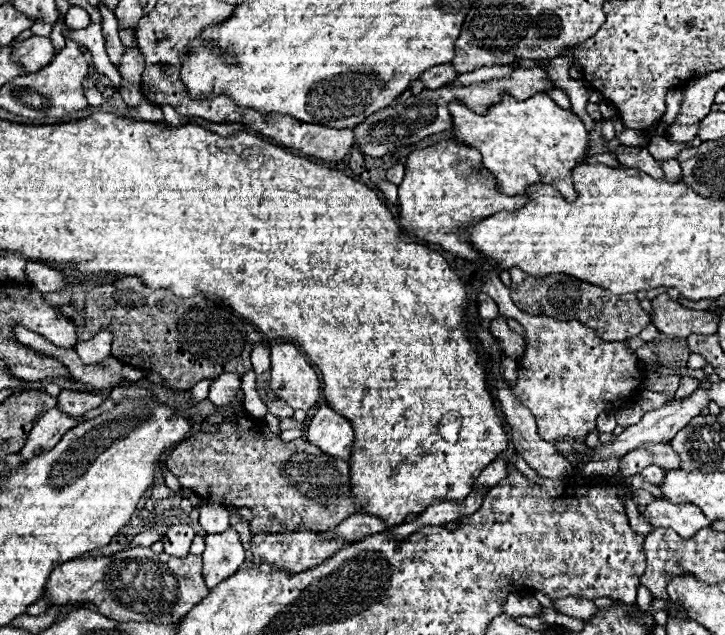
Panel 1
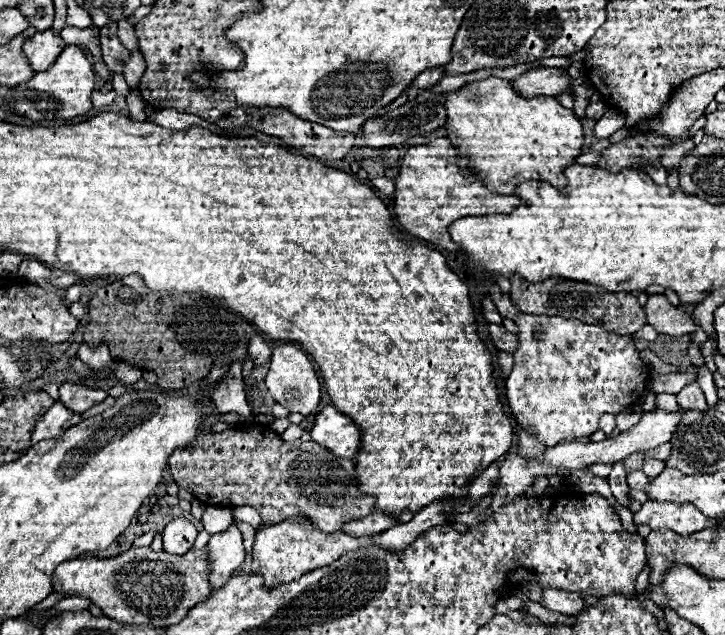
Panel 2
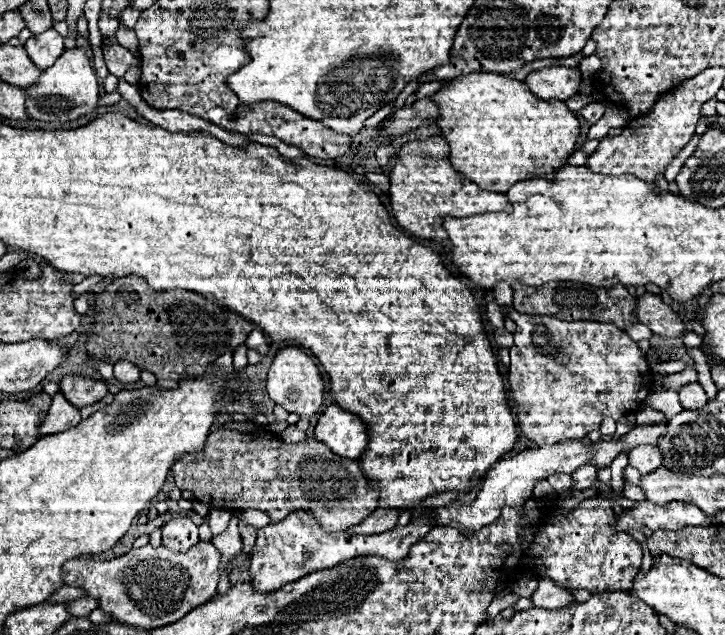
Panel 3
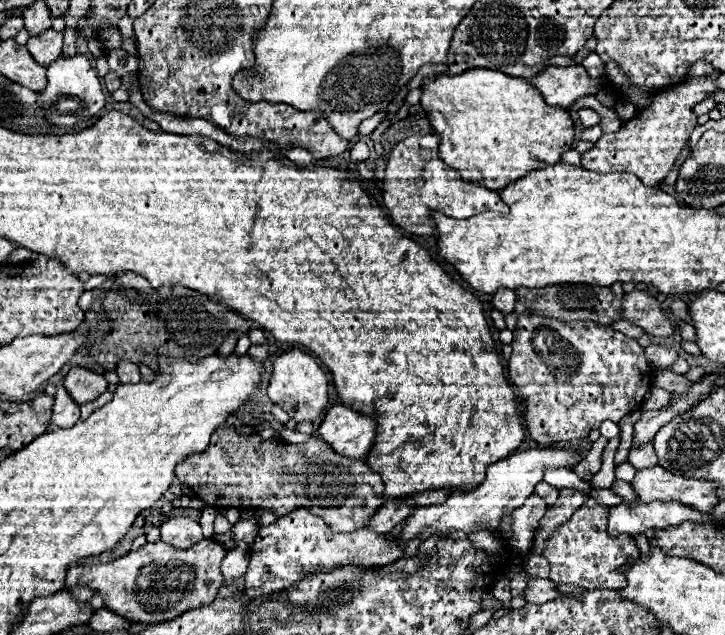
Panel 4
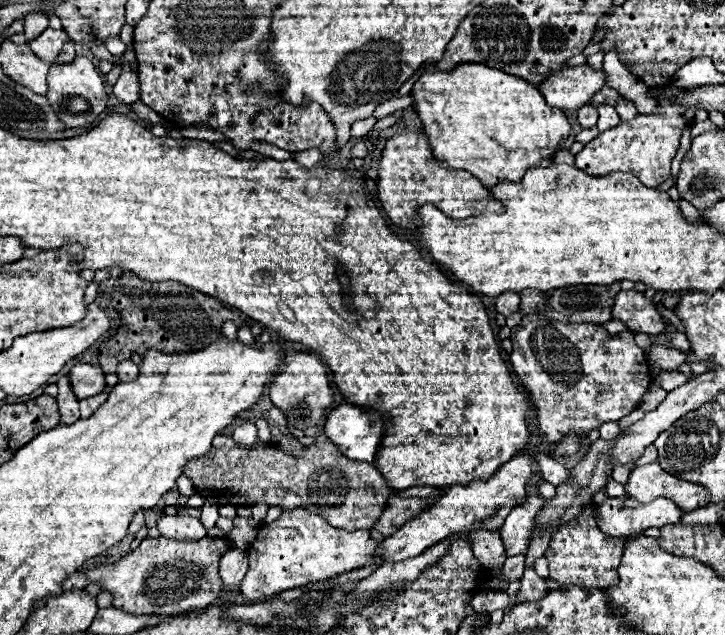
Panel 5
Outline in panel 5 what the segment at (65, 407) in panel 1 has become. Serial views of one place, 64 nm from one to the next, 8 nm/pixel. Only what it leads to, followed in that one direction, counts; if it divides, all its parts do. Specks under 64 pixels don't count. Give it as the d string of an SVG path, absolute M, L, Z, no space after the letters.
M76 364L70 370L70 386L72 392L76 394L78 400L84 400L88 396L100 394L102 390L106 390L106 380L104 380L104 372L96 366L90 364Z

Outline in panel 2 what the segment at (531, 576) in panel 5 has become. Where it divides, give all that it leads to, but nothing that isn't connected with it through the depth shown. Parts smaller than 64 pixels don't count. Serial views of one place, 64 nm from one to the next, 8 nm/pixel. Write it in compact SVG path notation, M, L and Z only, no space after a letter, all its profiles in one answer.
M546 588L544 596L542 596L542 606L546 606L552 612L560 612L560 614L568 614L568 616L578 616L580 612L584 612L584 608L588 606L580 594L574 592L560 592L554 588Z

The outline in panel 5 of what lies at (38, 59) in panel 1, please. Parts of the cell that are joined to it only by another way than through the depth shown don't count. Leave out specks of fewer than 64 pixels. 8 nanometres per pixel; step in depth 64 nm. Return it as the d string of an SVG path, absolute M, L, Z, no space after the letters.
M44 30L36 40L30 40L30 50L44 62L54 62L56 56L62 52L64 42L68 42L68 36L64 30Z

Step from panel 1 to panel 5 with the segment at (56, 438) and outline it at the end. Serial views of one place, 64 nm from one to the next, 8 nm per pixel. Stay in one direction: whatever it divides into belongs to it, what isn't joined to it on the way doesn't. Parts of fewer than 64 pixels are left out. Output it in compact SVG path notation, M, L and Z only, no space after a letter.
M62 376L58 380L58 412L60 412L60 422L58 426L68 426L76 420L80 420L80 412L78 412L78 400L76 396L72 394L72 388L70 388L70 382L68 382L68 376Z

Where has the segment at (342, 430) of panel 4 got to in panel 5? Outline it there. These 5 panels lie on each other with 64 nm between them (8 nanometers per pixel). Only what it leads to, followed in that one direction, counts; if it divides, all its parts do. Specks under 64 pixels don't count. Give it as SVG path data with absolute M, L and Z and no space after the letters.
M340 404L336 406L324 424L324 436L338 446L338 450L350 458L350 460L358 460L358 462L372 462L376 456L376 450L380 446L384 434L384 422L380 418L378 412L372 410L364 410L364 408L356 408L352 404Z

